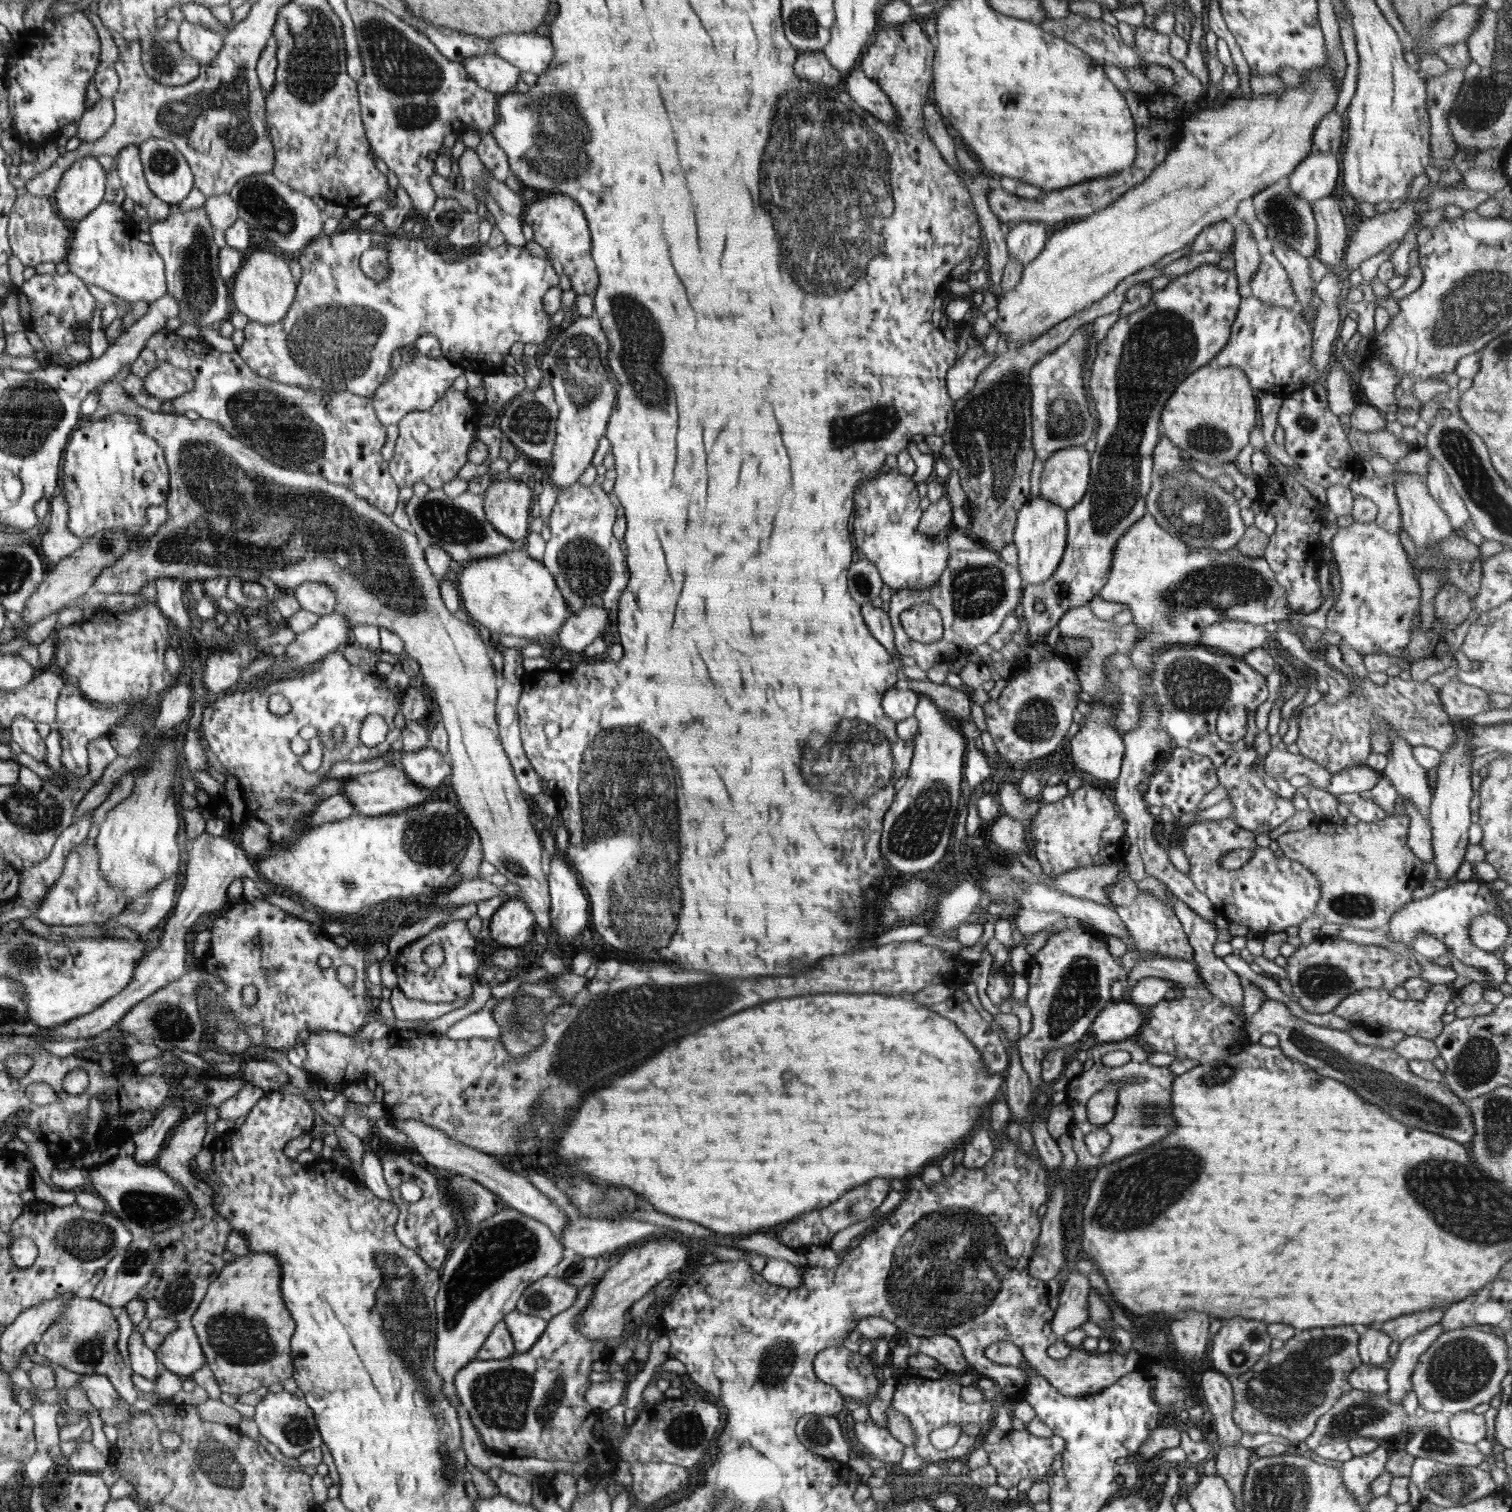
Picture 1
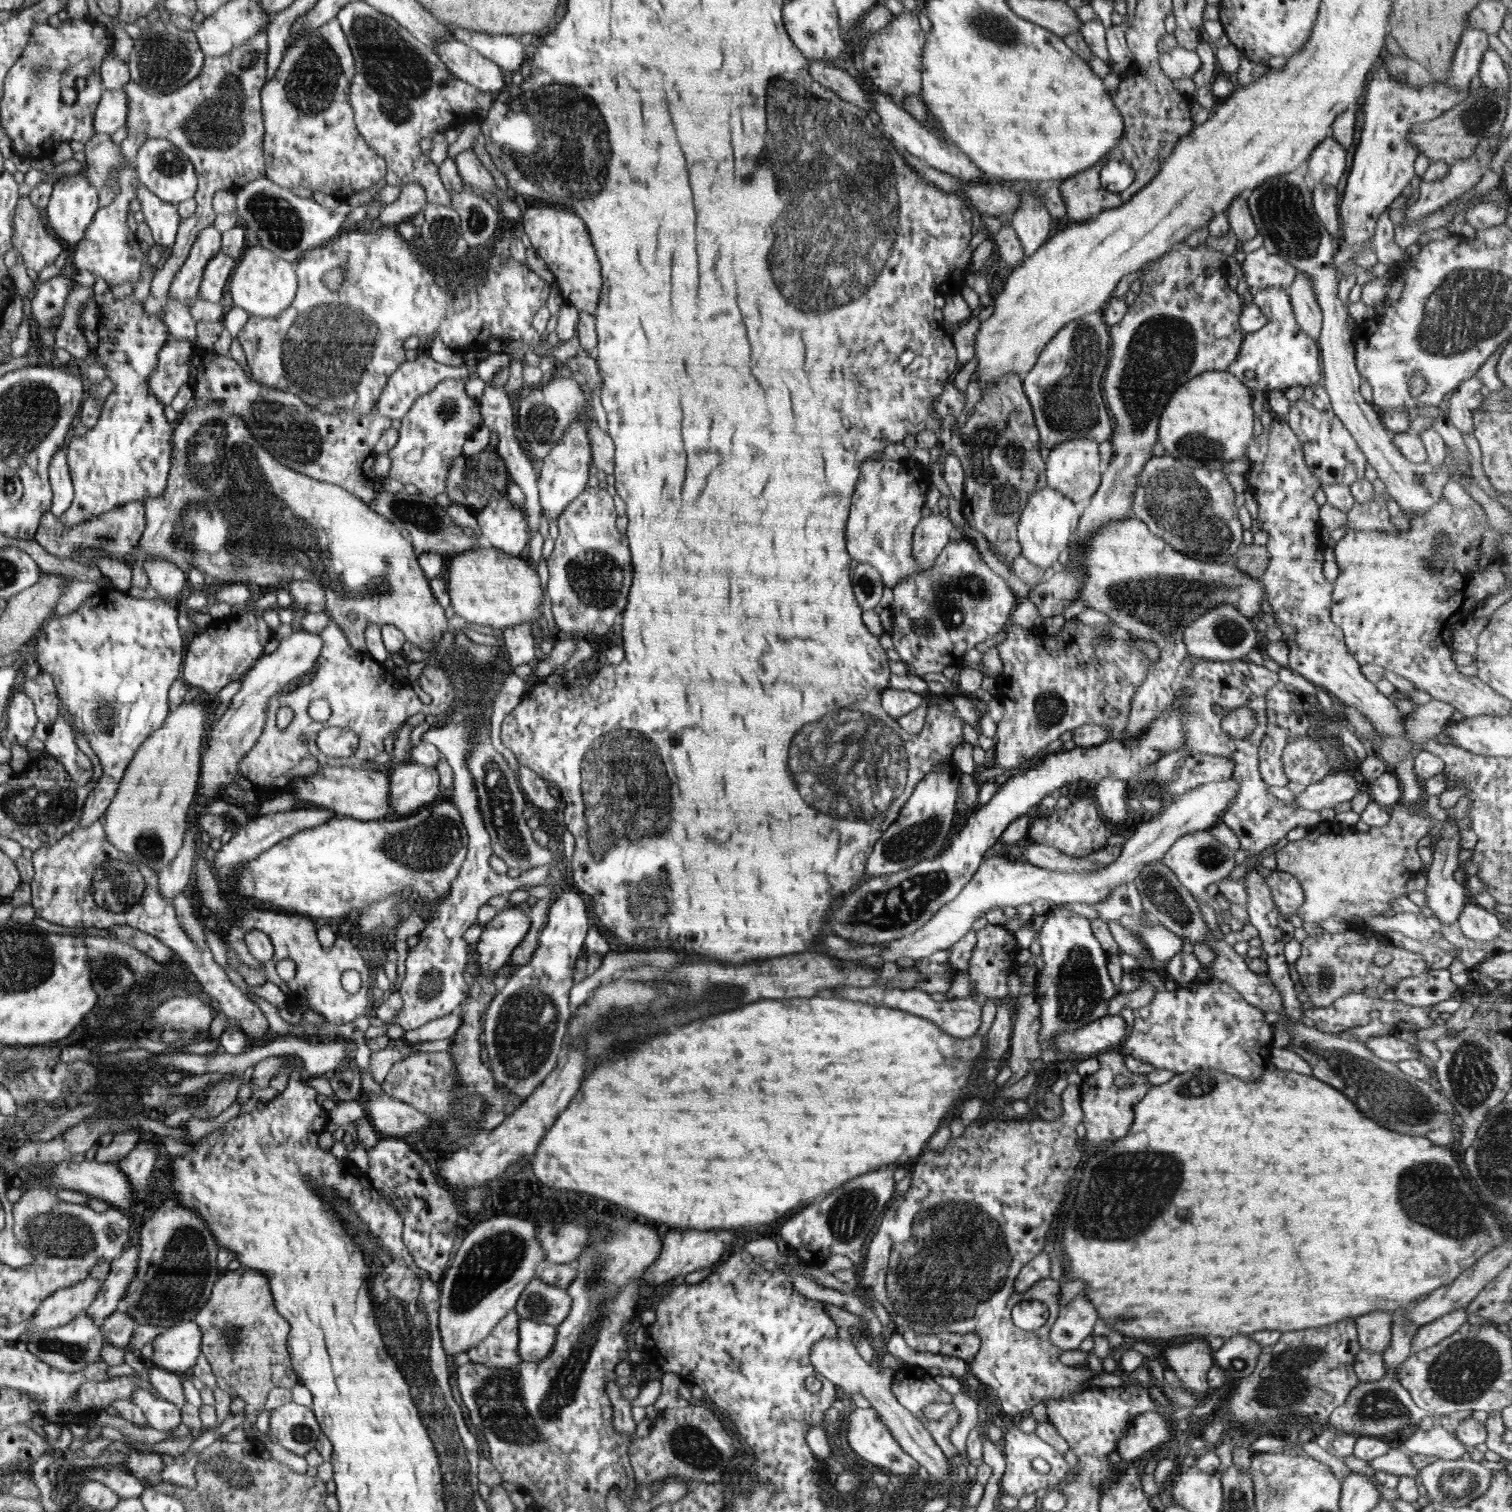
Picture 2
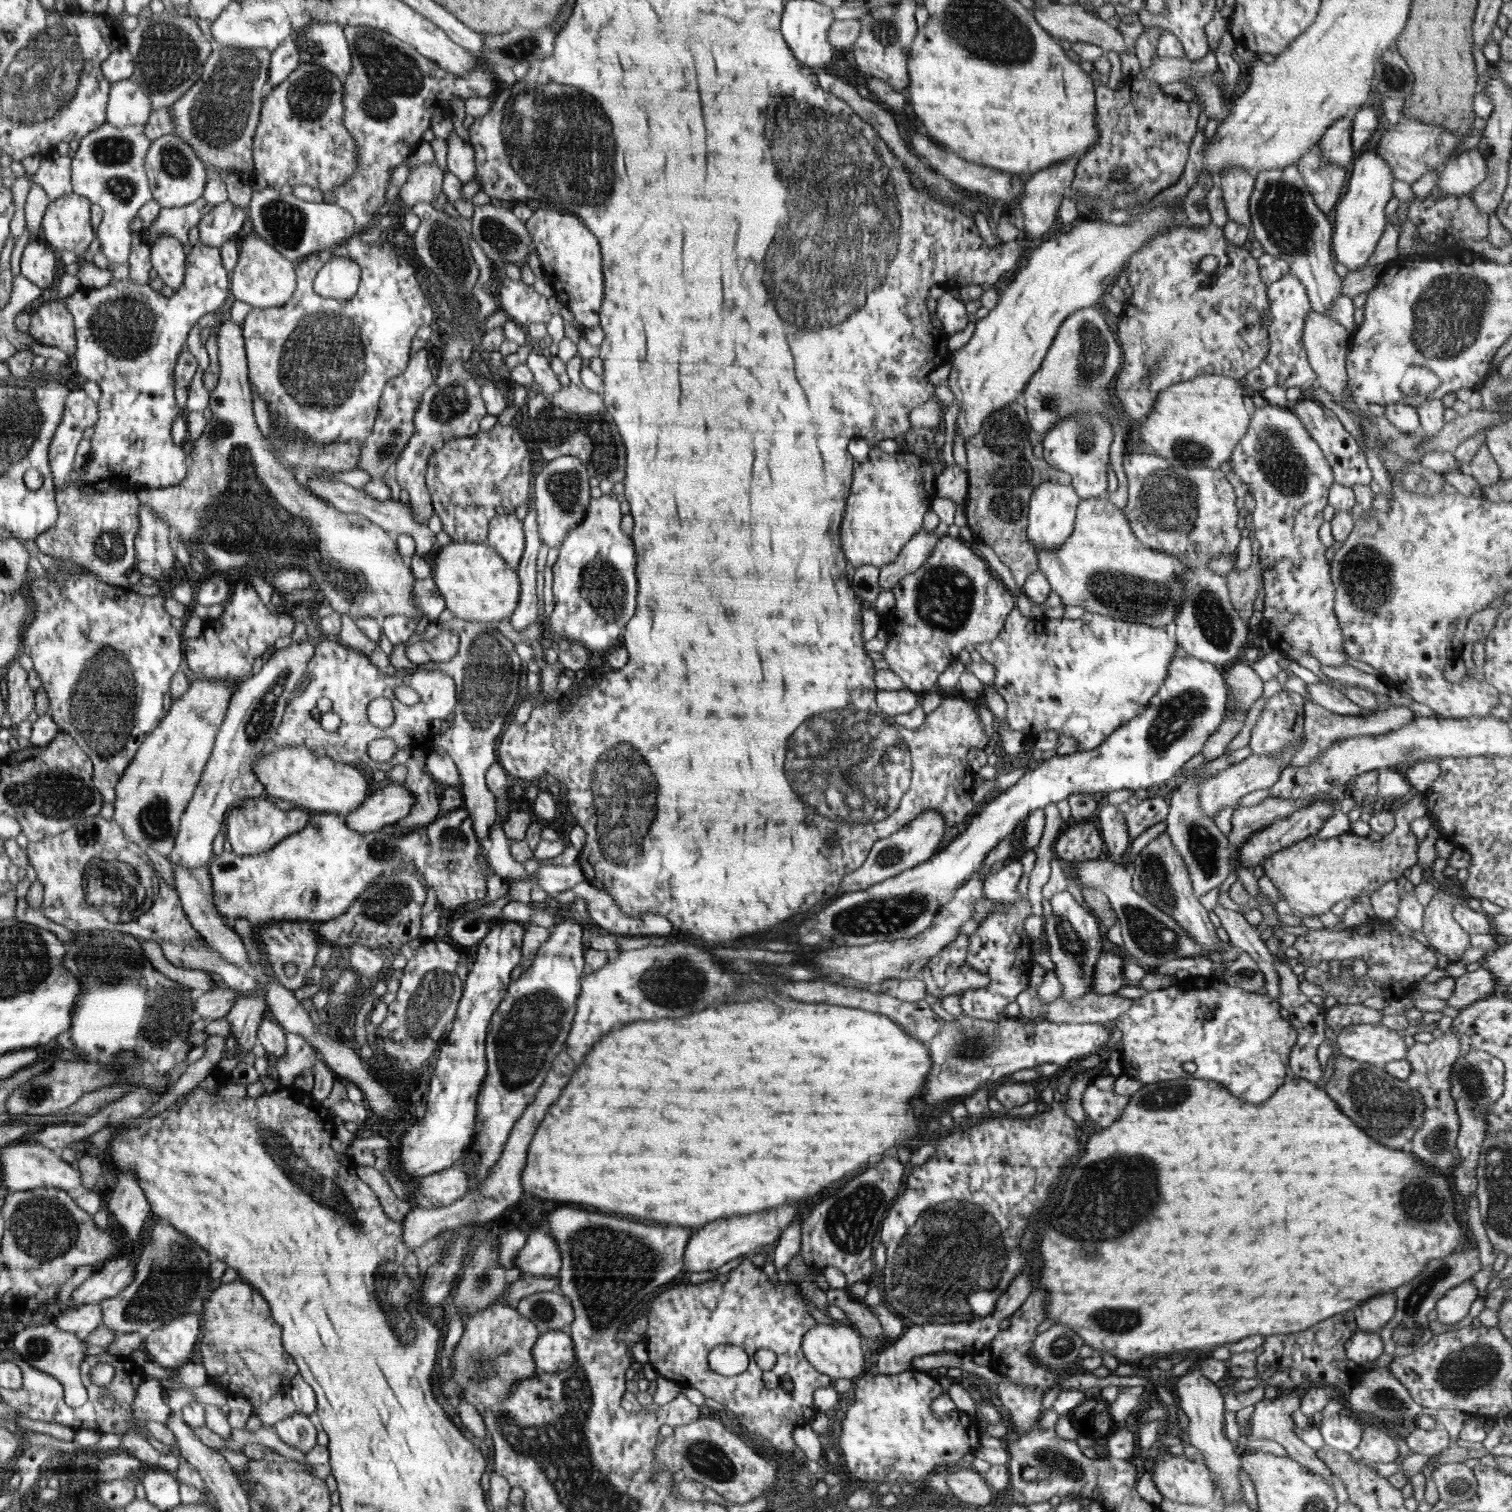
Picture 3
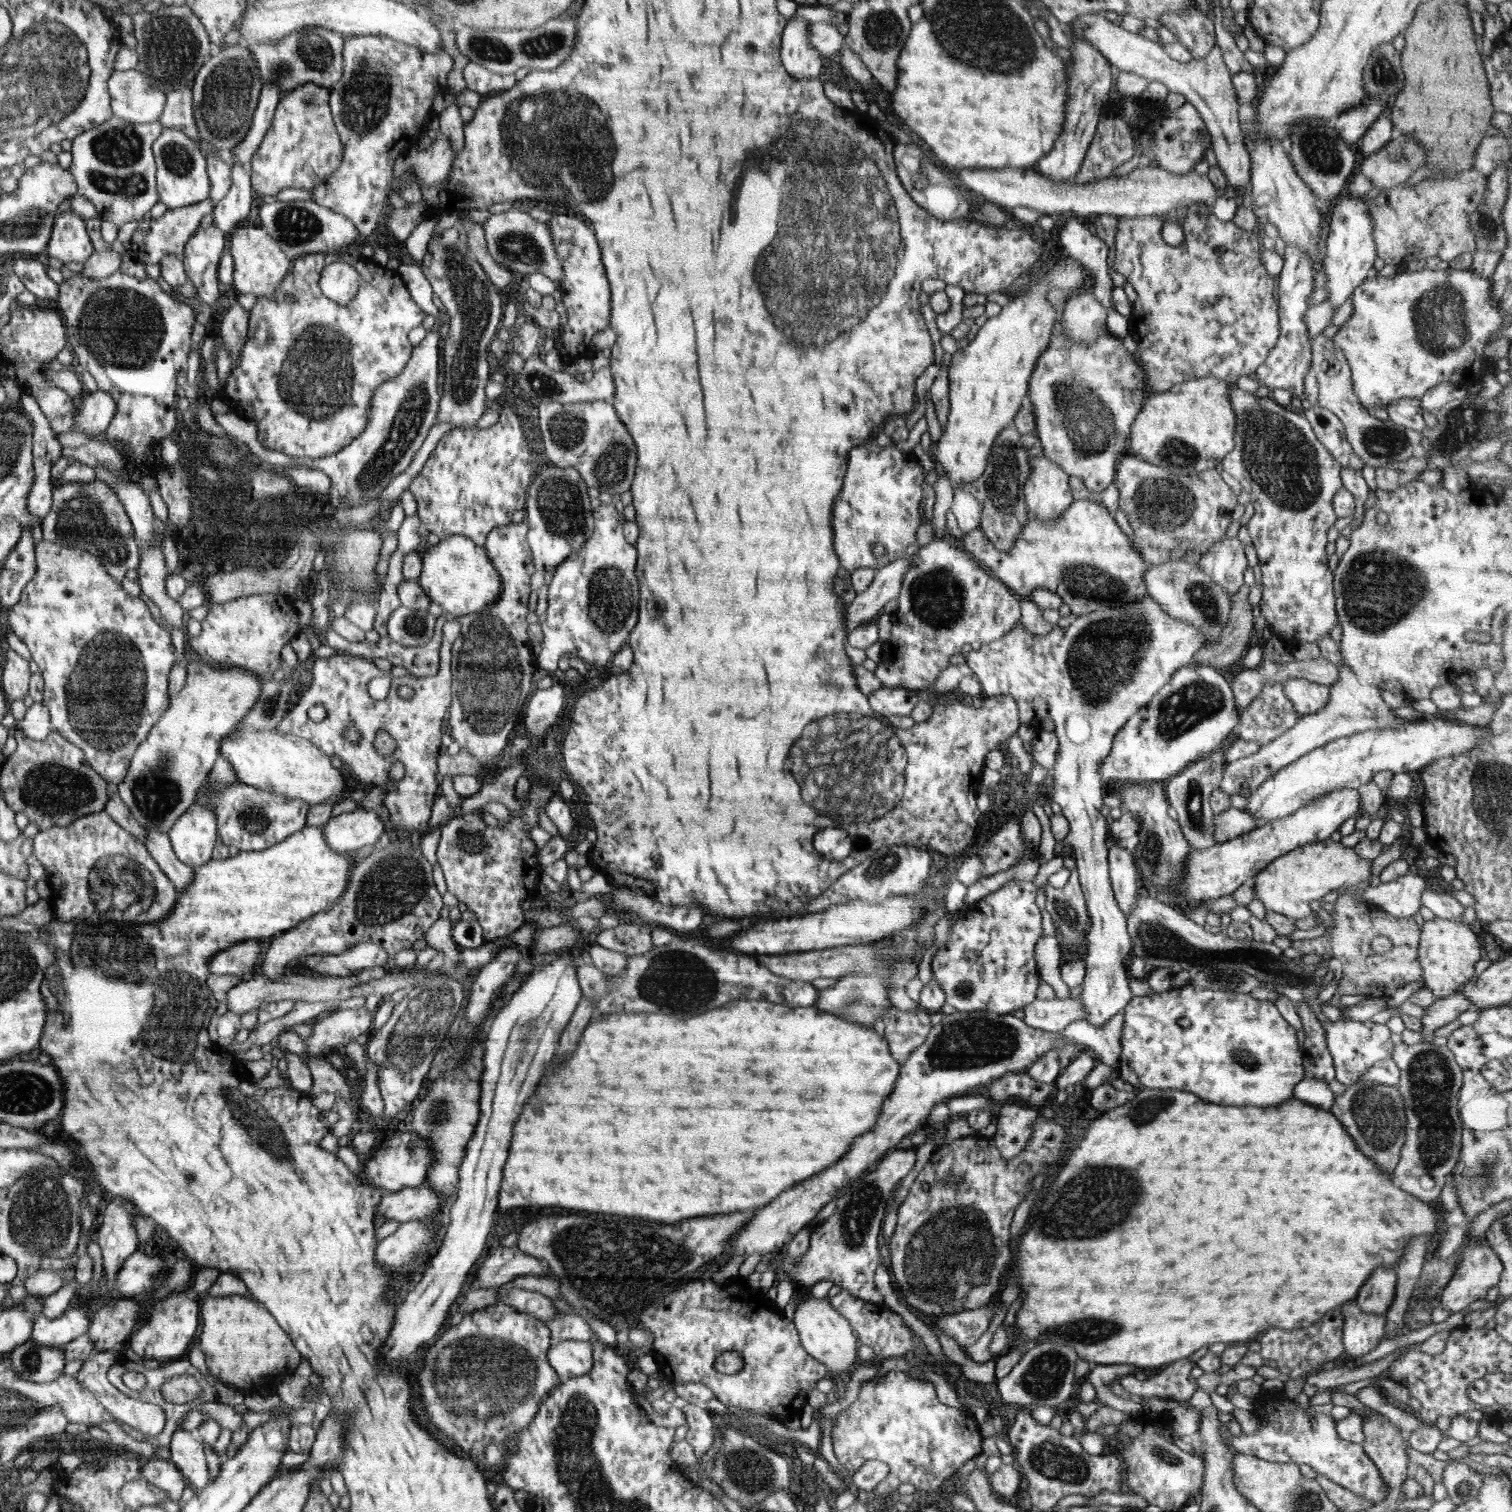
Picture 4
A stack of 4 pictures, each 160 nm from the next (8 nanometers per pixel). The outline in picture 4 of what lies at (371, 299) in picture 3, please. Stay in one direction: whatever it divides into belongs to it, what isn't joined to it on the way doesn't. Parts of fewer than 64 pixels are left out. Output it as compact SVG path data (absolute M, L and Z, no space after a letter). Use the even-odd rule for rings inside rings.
M334 253L334 254L312 254L312 255L303 255L302 257L298 257L296 259L295 268L292 269L292 275L289 275L286 280L282 284L280 284L280 288L278 289L278 292L272 293L272 295L268 295L268 297L258 297L256 304L254 304L254 307L249 311L250 313L250 333L249 337L247 339L247 342L244 343L244 348L242 352L242 358L240 359L239 364L237 364L236 368L233 368L231 370L231 373L229 374L226 384L218 392L218 397L222 398L222 400L232 409L232 412L239 414L240 416L247 418L248 420L251 420L254 423L254 438L258 439L267 449L270 449L271 451L284 451L287 455L290 455L293 459L298 460L299 458L304 457L305 459L315 459L315 458L322 458L325 456L335 455L336 452L338 452L341 448L347 447L355 438L358 438L363 432L364 429L367 427L368 419L370 418L370 410L371 410L371 404L372 404L372 396L375 395L376 389L378 389L384 382L388 381L392 377L399 375L403 368L407 366L407 362L412 358L412 332L416 332L416 328L420 328L420 325L424 324L424 319L428 316L428 312L424 312L424 310L421 310L418 308L418 304L416 304L412 297L410 297L410 292L408 292L408 288L406 288L406 282L402 280L402 276L400 275L399 271L394 271L392 268L386 268L381 267L377 265L370 257L368 253L363 255L360 259L355 259L350 253ZM334 262L345 262L349 264L350 266L356 268L356 271L358 272L358 282L359 282L359 289L358 294L356 294L356 297L353 298L346 306L341 306L335 301L332 301L331 299L326 298L321 292L320 286L319 286L319 280L321 278L322 270L324 268Z

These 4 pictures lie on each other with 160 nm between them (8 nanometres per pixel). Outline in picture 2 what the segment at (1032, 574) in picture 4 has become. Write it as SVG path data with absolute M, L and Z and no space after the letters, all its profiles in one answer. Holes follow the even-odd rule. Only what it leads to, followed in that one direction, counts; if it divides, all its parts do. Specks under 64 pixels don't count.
M1134 516L1122 520L1111 520L1108 525L1104 525L1100 531L1096 531L1083 544L1085 583L1078 599L1082 600L1088 608L1107 614L1116 625L1136 639L1154 642L1160 651L1158 660L1151 662L1144 680L1138 685L1132 697L1128 728L1124 728L1124 732L1117 736L1120 741L1130 739L1130 737L1140 737L1140 733L1155 718L1172 710L1173 699L1180 686L1182 662L1188 655L1188 649L1184 642L1184 631L1194 619L1208 612L1213 606L1224 602L1237 608L1240 615L1253 621L1261 619L1264 614L1260 607L1265 595L1261 580L1242 572L1234 565L1234 561L1228 563L1206 562L1186 556L1172 548L1164 539L1152 535L1144 523L1143 520Z

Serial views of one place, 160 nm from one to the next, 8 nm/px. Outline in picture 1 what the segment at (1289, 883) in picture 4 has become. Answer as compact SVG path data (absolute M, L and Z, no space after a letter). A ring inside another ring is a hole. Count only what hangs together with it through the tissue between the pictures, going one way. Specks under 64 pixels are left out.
M1388 814L1377 823L1359 821L1358 824L1344 825L1344 832L1336 831L1336 825L1319 822L1317 826L1308 826L1301 830L1280 835L1274 847L1283 850L1288 860L1304 866L1312 872L1321 884L1321 897L1318 906L1300 926L1301 947L1306 947L1317 936L1322 924L1346 924L1366 930L1387 930L1391 916L1412 901L1412 892L1424 882L1421 861L1408 846L1407 836L1411 818L1404 815Z

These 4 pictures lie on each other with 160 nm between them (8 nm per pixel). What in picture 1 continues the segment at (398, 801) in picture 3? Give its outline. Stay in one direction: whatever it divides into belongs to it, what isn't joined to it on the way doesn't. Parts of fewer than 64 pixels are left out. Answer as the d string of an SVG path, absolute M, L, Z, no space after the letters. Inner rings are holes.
M431 745L418 749L416 752L402 752L399 763L414 784L432 792L451 773L451 762L448 762L442 754L438 754L438 750Z

